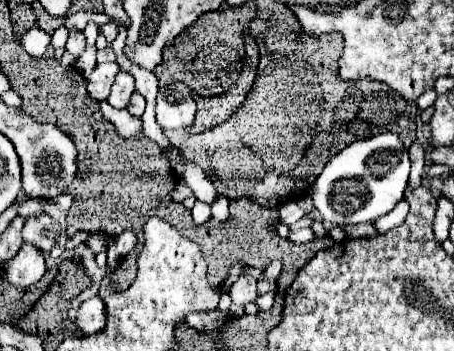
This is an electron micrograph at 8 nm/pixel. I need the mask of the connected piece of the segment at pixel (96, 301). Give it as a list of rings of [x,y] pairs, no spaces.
[[[95,296],[81,304],[75,322],[83,334],[93,334],[93,332],[101,332],[105,328],[105,320],[107,320],[105,304],[99,296]]]

